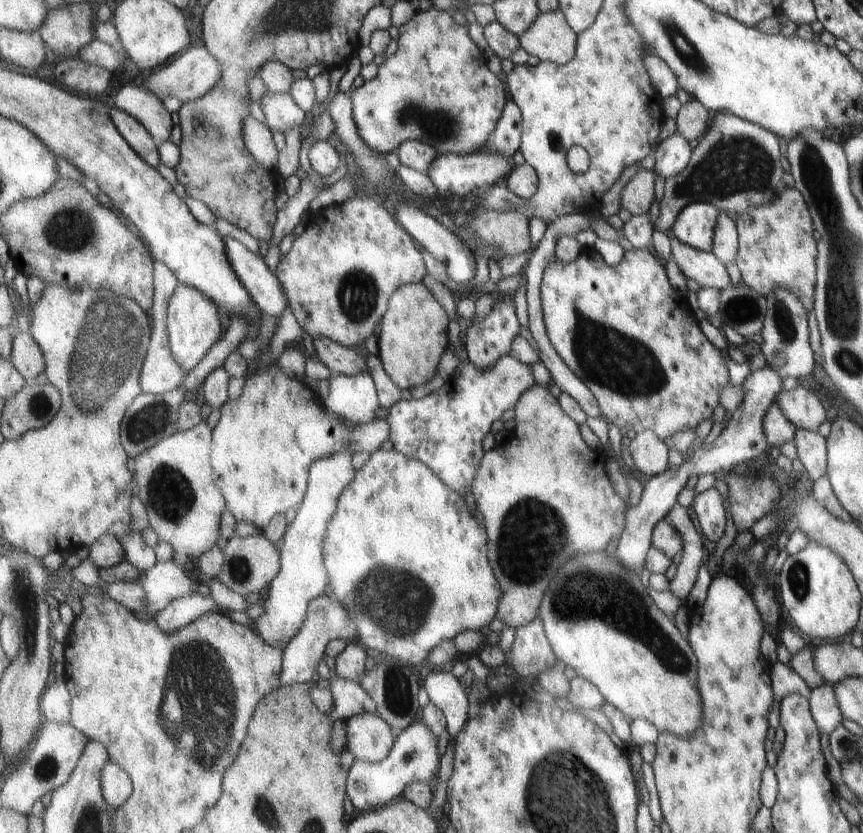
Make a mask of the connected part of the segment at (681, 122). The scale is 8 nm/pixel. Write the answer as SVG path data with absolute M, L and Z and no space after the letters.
M684 98L683 104L678 112L676 124L681 133L692 145L695 145L707 130L709 112L695 98Z

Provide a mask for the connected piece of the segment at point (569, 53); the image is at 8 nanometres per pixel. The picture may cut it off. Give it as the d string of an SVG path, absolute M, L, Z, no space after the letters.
M564 12L540 13L531 28L520 36L522 48L541 61L553 61L560 65L575 58L578 34L571 28Z

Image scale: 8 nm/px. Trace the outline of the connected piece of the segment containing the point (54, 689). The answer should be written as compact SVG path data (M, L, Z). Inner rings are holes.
M66 681L55 682L47 687L42 698L42 714L44 718L56 723L71 724L72 722L72 696Z

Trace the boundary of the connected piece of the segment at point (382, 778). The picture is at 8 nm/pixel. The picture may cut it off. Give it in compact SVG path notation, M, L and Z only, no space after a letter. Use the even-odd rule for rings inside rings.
M421 720L399 733L389 756L378 763L356 760L347 748L340 752L343 768L348 771L346 784L349 800L354 809L361 813L384 807L403 797L404 790L411 783L424 782L434 785L441 768L441 753L438 740L431 729Z

